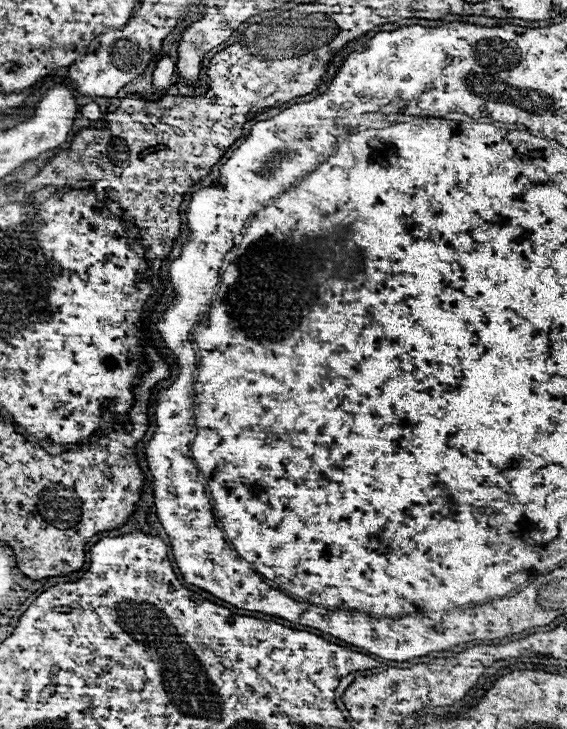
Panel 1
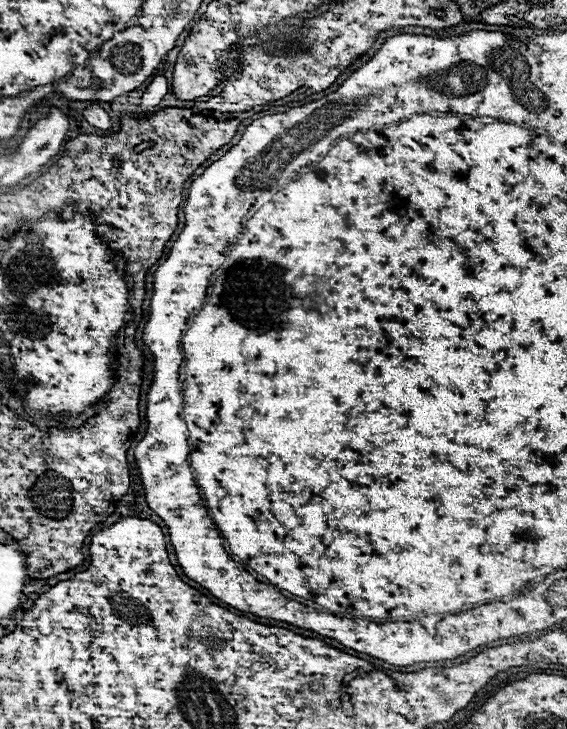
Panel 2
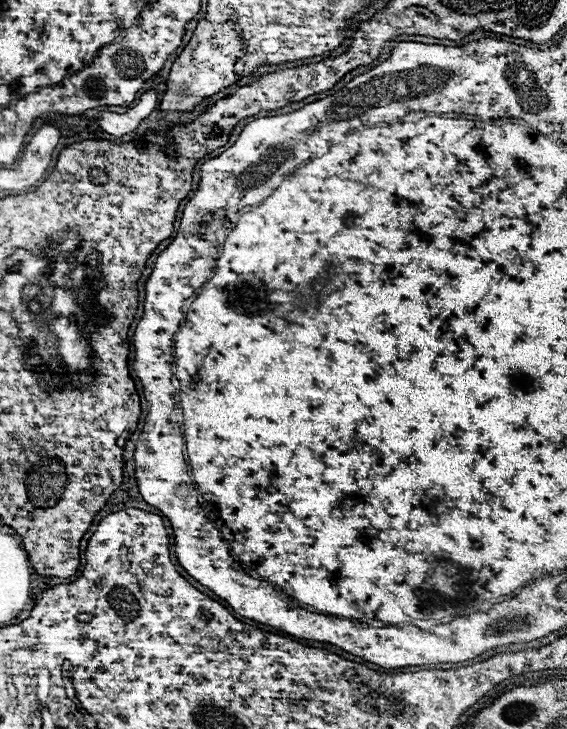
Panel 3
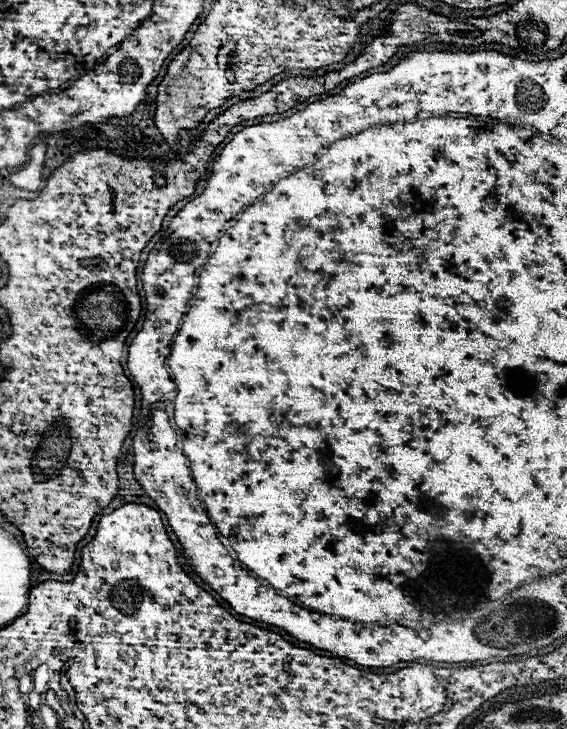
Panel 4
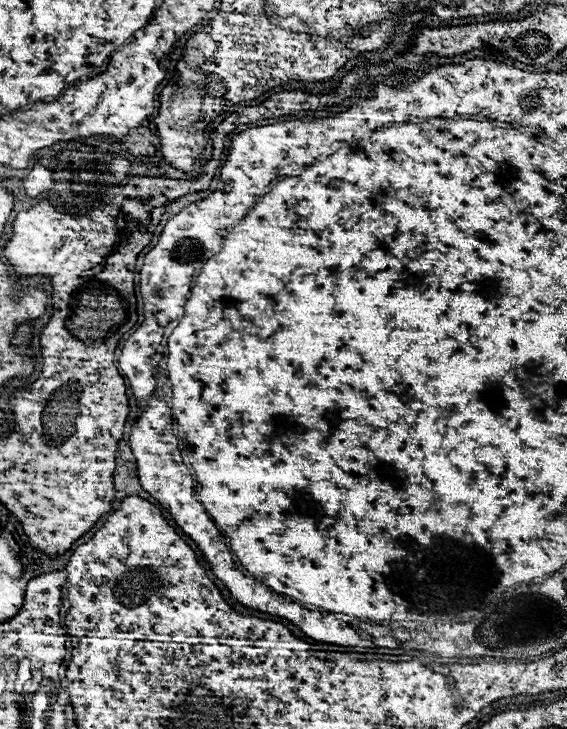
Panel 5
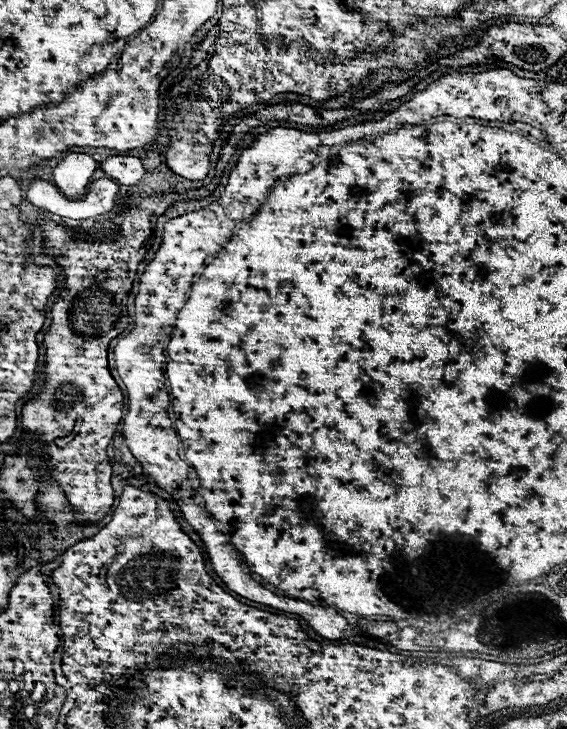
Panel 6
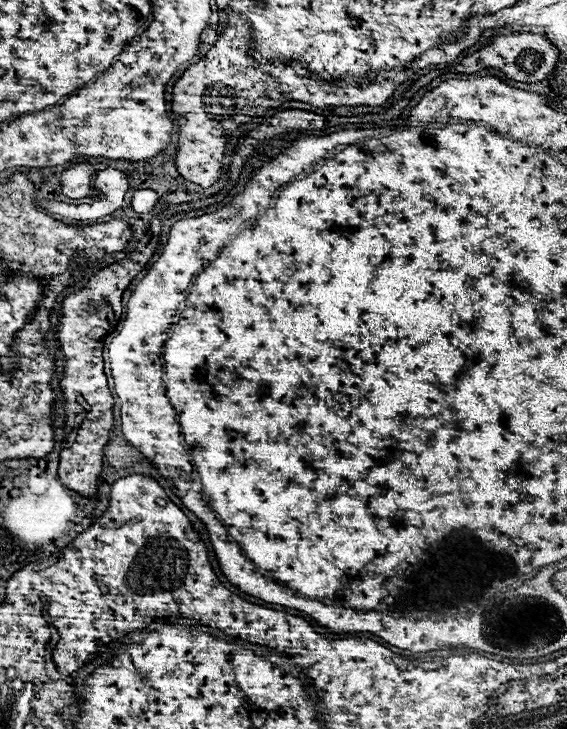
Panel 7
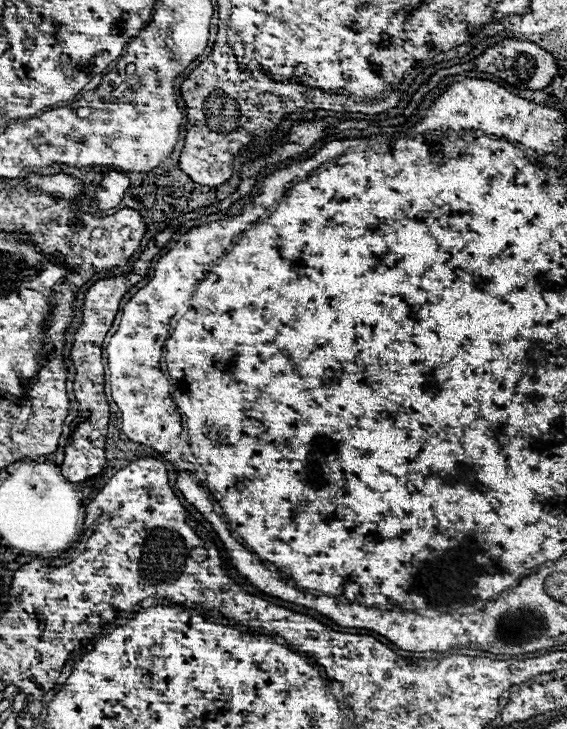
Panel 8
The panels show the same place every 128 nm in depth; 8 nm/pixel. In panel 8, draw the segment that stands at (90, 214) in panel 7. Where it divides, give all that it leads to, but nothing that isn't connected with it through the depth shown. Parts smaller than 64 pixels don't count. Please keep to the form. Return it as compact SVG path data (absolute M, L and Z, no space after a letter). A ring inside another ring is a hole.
M108 172L104 176L104 182L100 184L100 188L96 190L96 198L94 198L94 204L90 206L94 212L102 212L102 210L110 210L110 208L116 208L128 188L130 180L124 172Z

